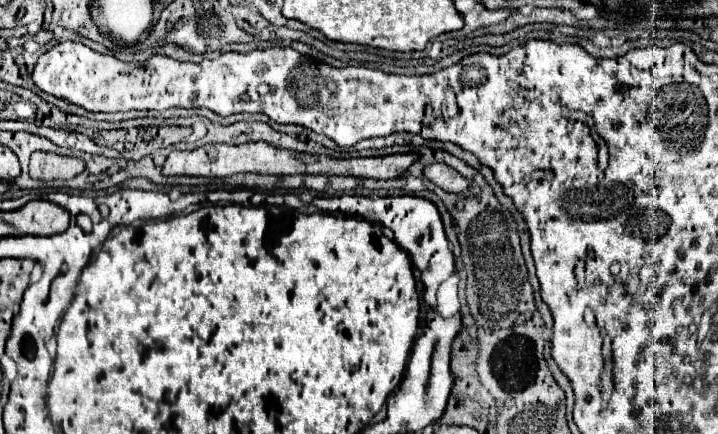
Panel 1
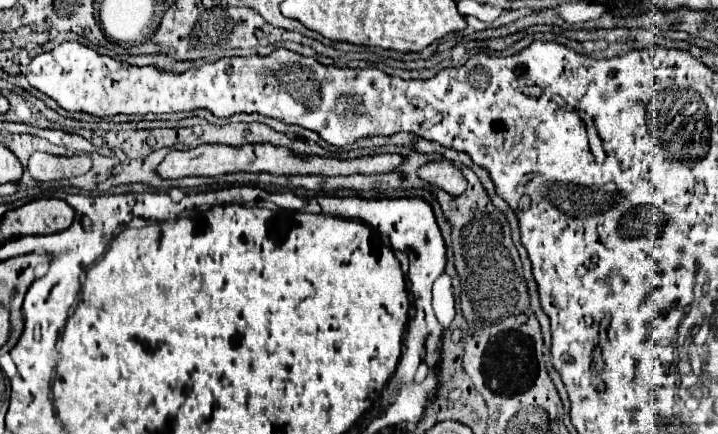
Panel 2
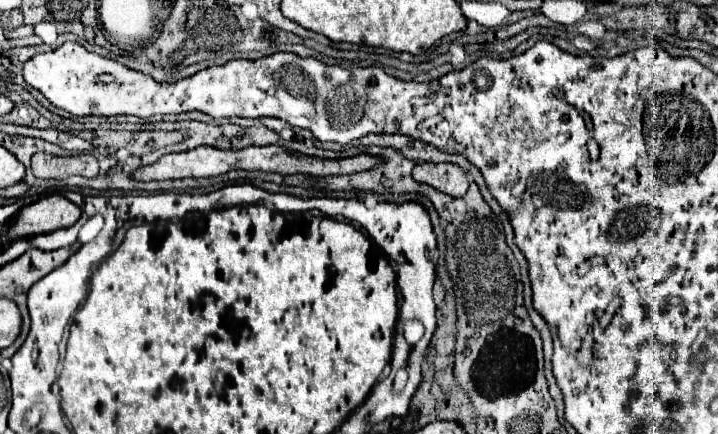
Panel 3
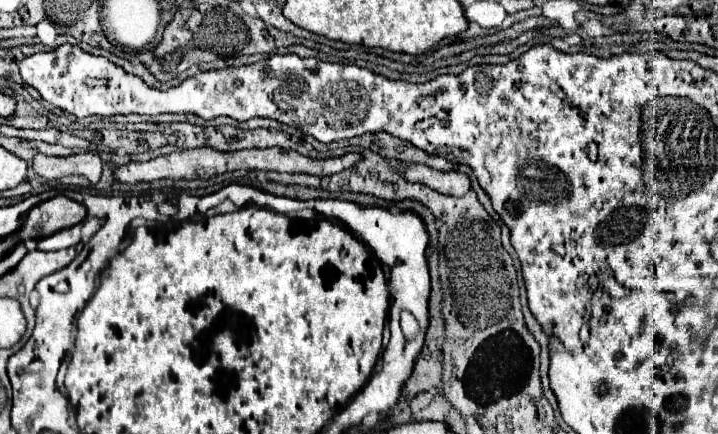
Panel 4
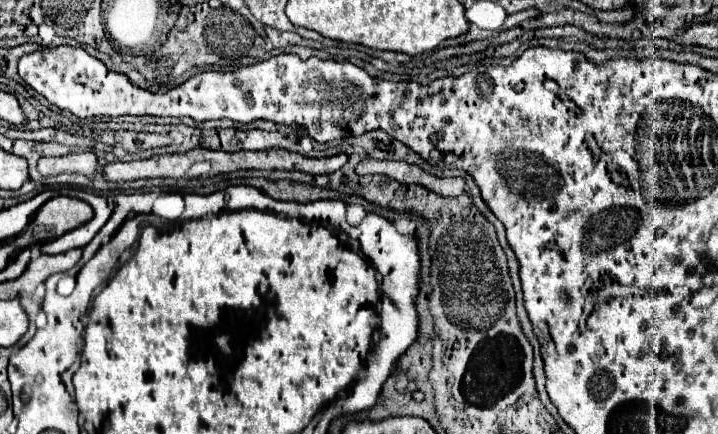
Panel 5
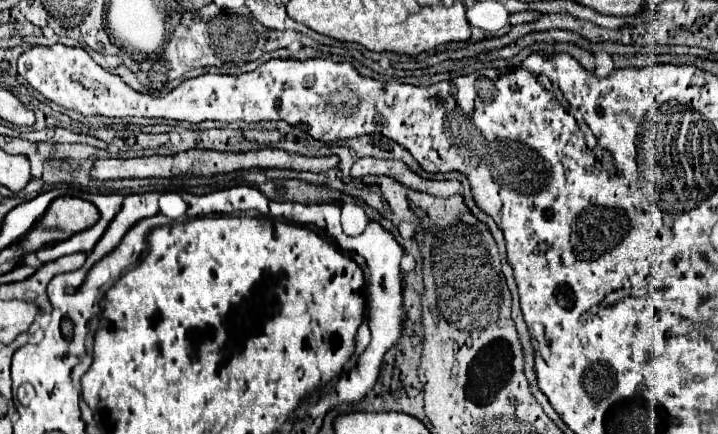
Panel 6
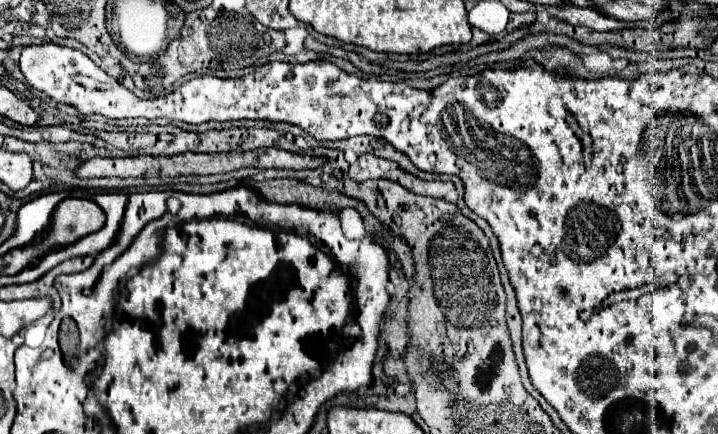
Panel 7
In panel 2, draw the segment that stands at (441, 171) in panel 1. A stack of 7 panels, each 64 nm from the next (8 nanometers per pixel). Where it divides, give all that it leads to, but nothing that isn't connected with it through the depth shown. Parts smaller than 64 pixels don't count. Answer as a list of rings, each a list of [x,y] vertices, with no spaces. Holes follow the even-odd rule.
[[[432,160],[424,166],[418,168],[418,178],[422,178],[424,182],[442,188],[444,192],[452,194],[452,196],[460,196],[464,192],[464,176],[460,172],[458,166],[454,166],[452,162],[446,160]]]

